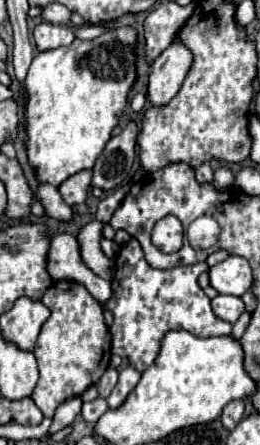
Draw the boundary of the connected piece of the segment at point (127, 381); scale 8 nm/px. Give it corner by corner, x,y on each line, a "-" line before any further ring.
125,367
125,369
119,371
119,381
117,381
113,393
107,399
109,409
117,409
127,399
127,395
131,393
131,389
137,385
139,377
141,377
141,373
137,373
133,367

